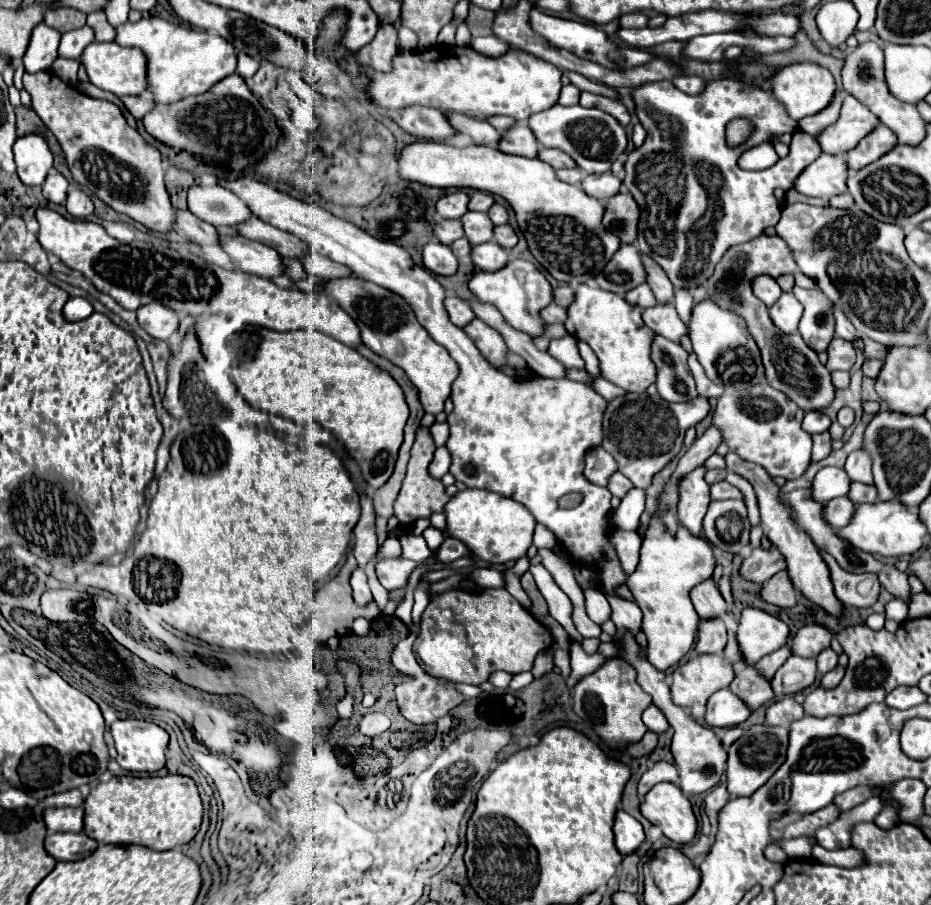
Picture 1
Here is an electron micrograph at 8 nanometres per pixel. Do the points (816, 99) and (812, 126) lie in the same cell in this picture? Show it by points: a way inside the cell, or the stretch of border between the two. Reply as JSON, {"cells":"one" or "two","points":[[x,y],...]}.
{"cells":"two","points":[[797,120],[803,119],[807,116],[816,115],[816,113],[823,111],[831,103],[831,100],[833,99],[835,92],[838,91]]}

